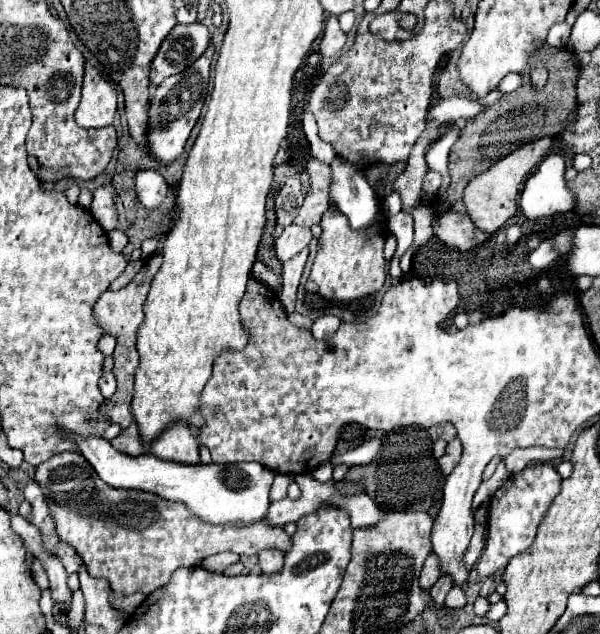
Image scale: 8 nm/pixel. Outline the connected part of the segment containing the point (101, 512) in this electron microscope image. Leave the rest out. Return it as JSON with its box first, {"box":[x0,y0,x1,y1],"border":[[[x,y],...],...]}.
{"box":[35,452,291,596],"border":[[[73,452],[55,454],[47,462],[37,466],[35,480],[41,484],[45,500],[51,506],[59,538],[65,542],[71,542],[73,548],[81,554],[87,566],[87,572],[93,578],[109,580],[111,590],[115,594],[131,596],[135,592],[141,592],[149,596],[153,590],[163,588],[171,580],[177,568],[197,566],[203,558],[219,554],[219,552],[235,552],[239,556],[257,556],[261,550],[269,550],[269,548],[275,548],[281,552],[287,552],[291,548],[291,536],[285,534],[281,526],[271,526],[265,520],[259,524],[251,524],[247,528],[209,526],[195,520],[195,516],[187,512],[187,508],[175,502],[163,500],[157,494],[143,492],[143,490],[111,488],[109,484],[103,484],[99,476],[95,476],[95,470],[91,468],[91,464],[87,464],[87,460],[83,460],[83,456]]]}

